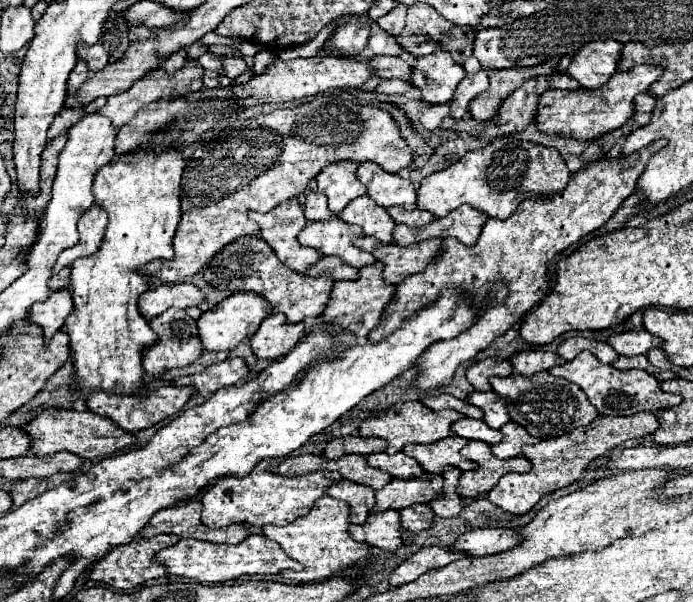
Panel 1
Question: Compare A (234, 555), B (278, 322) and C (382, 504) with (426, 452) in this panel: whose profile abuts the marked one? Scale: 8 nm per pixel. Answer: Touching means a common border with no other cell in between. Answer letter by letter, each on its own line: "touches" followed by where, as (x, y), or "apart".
A: apart
B: apart
C: touches (433, 473)

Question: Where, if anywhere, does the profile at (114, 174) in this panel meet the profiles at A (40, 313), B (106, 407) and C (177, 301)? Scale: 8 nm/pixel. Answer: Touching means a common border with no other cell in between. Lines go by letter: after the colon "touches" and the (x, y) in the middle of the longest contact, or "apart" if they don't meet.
A: touches (72, 304)
B: touches (115, 393)
C: touches (138, 306)

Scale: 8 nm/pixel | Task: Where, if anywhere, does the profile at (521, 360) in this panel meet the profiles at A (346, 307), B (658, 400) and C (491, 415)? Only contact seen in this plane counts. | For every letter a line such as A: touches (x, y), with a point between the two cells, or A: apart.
A: apart
B: touches (557, 365)
C: apart

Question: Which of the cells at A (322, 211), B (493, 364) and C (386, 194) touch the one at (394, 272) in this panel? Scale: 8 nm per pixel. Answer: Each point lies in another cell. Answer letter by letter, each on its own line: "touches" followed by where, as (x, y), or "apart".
A: apart
B: apart
C: apart

